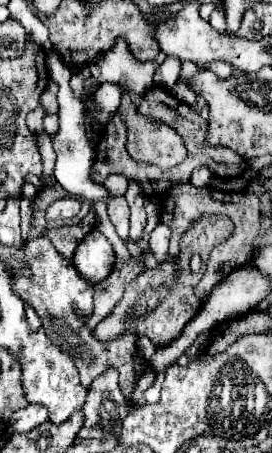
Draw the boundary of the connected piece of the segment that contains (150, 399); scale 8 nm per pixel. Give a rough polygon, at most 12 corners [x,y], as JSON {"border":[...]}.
{"border":[[165,371],[157,373],[155,383],[145,391],[147,403],[159,401]]}

